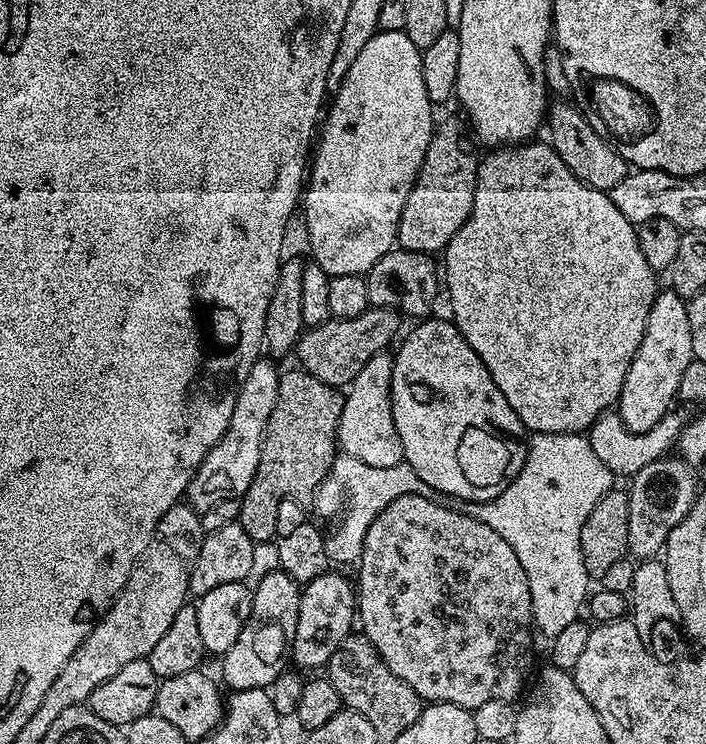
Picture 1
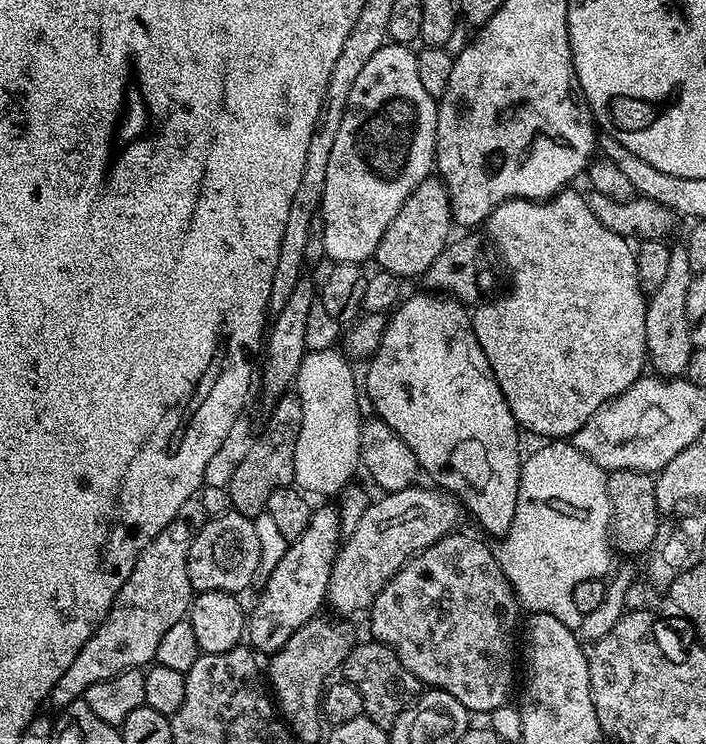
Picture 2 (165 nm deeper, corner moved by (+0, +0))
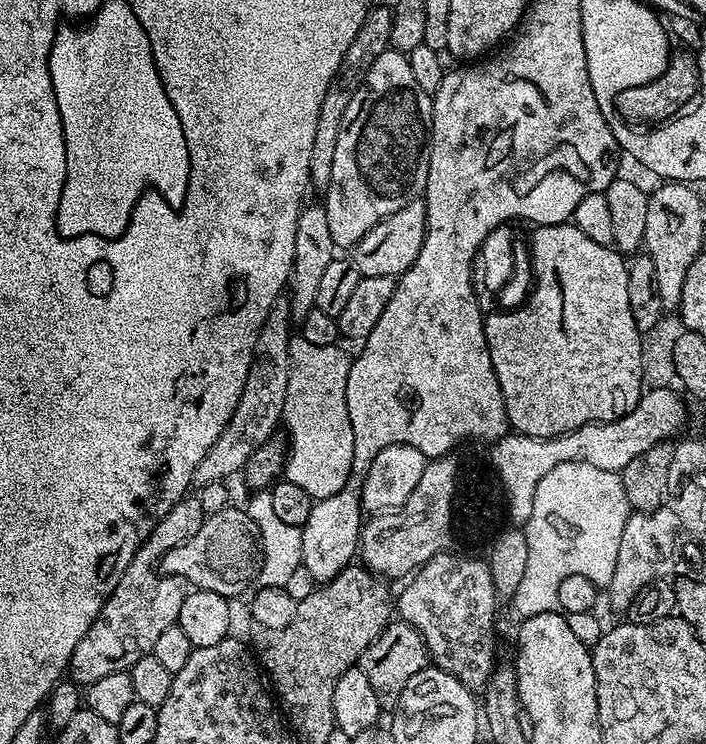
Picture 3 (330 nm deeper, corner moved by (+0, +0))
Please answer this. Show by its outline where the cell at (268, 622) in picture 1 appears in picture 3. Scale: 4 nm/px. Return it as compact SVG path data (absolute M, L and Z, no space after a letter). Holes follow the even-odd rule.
M349 482L338 494L319 501L315 505L314 514L306 518L302 529L304 534L304 555L302 568L312 582L327 582L346 567L346 562L357 555L360 546L361 517L356 517L358 509L358 488L355 483Z

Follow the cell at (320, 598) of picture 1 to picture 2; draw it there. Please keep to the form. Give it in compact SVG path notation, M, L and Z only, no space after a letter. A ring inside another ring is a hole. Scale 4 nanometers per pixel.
M413 486L403 488L397 492L389 492L381 495L381 500L373 499L368 509L358 518L358 526L354 526L352 532L347 533L346 539L341 543L340 550L336 554L336 561L330 572L330 586L328 587L327 607L333 608L335 615L340 618L352 618L355 612L367 613L378 594L398 574L398 570L406 561L417 556L422 550L429 548L442 537L457 531L462 513L462 505L450 492L441 491L435 486L420 488Z

